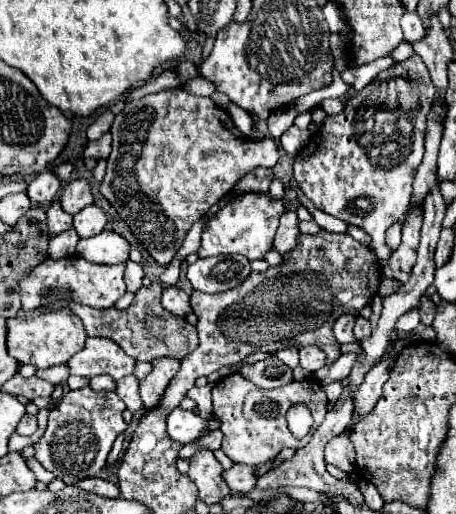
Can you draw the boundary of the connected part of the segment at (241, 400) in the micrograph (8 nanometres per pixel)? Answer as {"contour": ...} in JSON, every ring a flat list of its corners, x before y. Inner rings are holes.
{"contour":[[238,372,214,384,212,400,214,400,214,416,220,420,220,430,224,434,222,450,232,462,248,464,248,466,260,466,268,462,270,458,276,458,284,448,306,446,312,434,316,432,318,424,324,420,326,406,328,406,328,398,316,380,314,380,314,386,312,382,304,380,304,382,292,382,274,390,260,390,252,382,244,380],[296,402,302,402,314,414,314,426,302,440,296,440,286,424,286,412]]}

